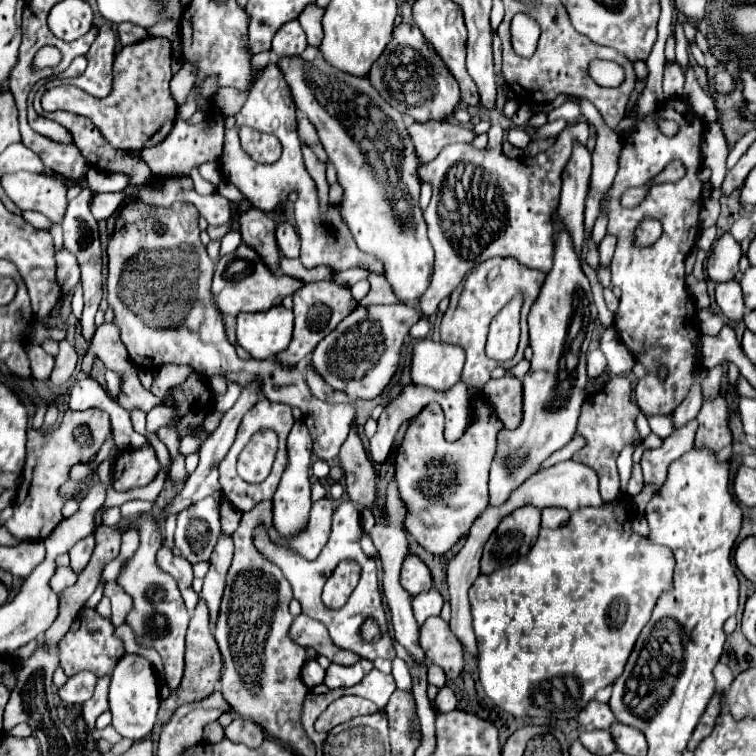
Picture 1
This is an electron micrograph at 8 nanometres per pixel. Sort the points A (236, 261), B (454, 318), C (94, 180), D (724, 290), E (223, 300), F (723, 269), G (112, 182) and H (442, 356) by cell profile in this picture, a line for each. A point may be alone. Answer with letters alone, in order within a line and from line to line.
A E
B
C G
D
F
H

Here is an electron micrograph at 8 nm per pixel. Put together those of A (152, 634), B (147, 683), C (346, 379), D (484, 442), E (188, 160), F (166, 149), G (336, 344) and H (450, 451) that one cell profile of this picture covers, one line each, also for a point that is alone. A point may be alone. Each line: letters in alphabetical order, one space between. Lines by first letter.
A
B
C G
D H
E F

